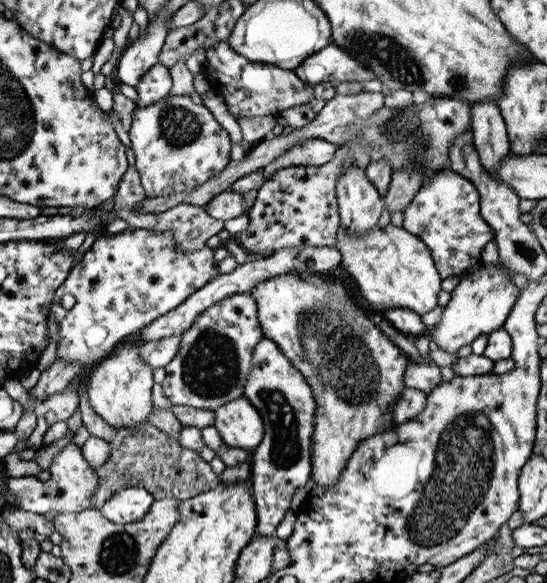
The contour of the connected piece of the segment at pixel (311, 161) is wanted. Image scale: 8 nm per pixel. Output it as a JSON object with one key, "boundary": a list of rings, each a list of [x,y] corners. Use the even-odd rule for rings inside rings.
{"boundary":[[[307,139],[285,151],[277,160],[271,161],[264,168],[264,174],[271,176],[277,170],[293,166],[319,167],[333,159],[337,150],[337,146],[323,139]]]}

